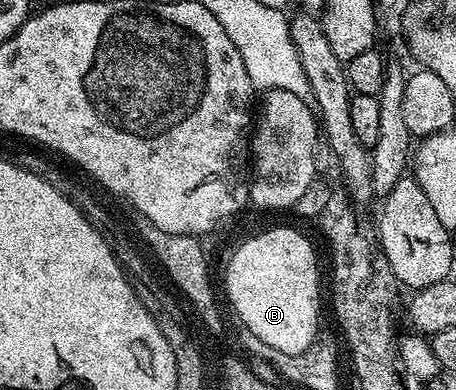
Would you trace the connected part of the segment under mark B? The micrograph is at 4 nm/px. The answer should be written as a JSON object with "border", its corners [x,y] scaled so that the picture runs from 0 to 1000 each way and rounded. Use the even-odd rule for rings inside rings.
{"border":[[[590,587],[583,597],[555,597],[544,628],[529,636],[502,695],[502,741],[520,782],[526,815],[568,859],[586,890],[621,900],[621,910],[656,910],[697,872],[695,810],[704,803],[704,721],[695,713],[695,649],[660,597],[643,587]]]}

